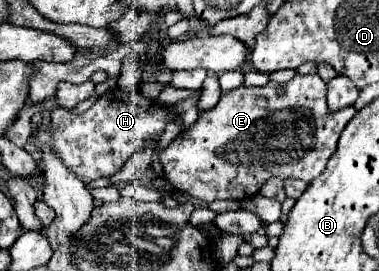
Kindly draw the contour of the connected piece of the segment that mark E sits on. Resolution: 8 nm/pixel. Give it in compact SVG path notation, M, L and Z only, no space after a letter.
M297 74L287 84L267 82L265 86L239 86L221 94L221 100L215 108L199 114L197 122L181 132L167 148L159 152L159 164L163 168L163 176L177 190L205 200L211 204L213 200L245 200L255 196L261 186L277 176L281 180L299 178L305 182L315 180L323 174L327 160L337 150L337 140L347 122L353 118L355 108L343 108L339 112L329 112L327 108L327 84L317 74Z

